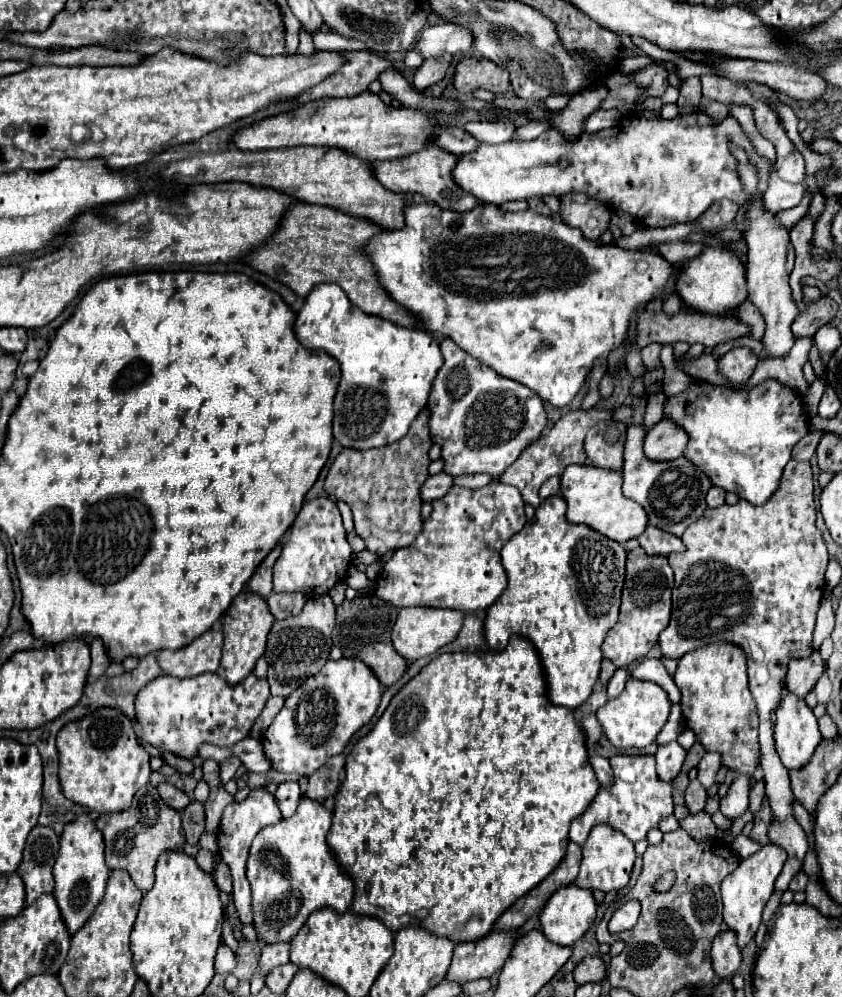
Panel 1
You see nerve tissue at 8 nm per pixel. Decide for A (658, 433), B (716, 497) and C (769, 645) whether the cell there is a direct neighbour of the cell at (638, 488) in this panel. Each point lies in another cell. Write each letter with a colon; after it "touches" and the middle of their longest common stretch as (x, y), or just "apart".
A: touches (650, 459)
B: touches (705, 496)
C: touches (694, 521)

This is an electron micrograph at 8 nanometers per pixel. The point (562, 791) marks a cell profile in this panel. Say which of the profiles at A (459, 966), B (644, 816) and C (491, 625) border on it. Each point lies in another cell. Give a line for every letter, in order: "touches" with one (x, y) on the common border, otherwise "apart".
A: touches (475, 940)
B: touches (581, 813)
C: touches (541, 667)

